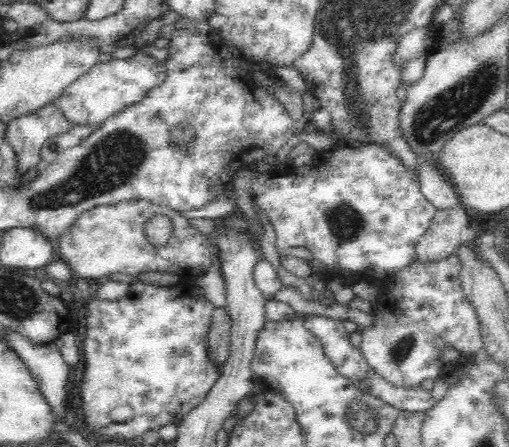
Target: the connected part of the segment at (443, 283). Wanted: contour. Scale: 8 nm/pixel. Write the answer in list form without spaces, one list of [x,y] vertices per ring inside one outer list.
[[[451,253],[431,261],[416,258],[396,270],[379,288],[380,295],[373,305],[372,321],[361,332],[360,349],[367,363],[395,385],[417,386],[426,379],[452,374],[459,359],[476,353],[483,345],[477,309],[466,298],[460,283],[462,266],[457,255]]]

